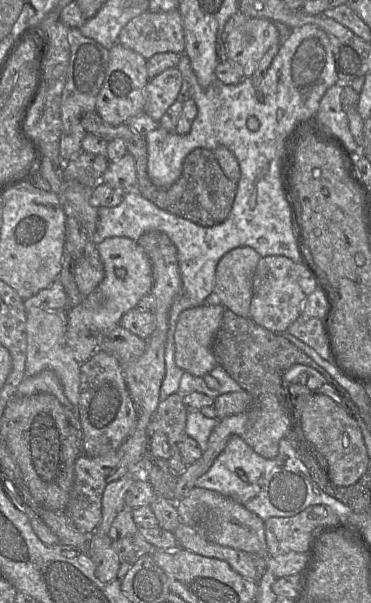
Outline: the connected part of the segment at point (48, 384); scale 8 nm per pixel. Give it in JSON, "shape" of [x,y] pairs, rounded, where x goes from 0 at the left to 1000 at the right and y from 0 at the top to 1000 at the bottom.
{"shape":[[[116,614],[108,619],[67,625],[51,638],[43,657],[81,657],[102,652],[143,655],[175,677],[194,680],[210,690],[194,670],[175,657],[170,640],[154,620],[140,614]]]}

